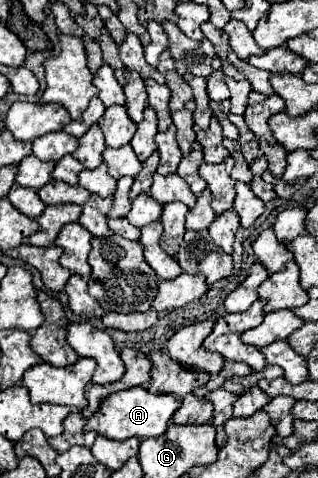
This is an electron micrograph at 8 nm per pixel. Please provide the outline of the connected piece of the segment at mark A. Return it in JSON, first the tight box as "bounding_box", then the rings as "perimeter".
{"bounding_box":[84,386,182,440],"perimeter":[[[134,386],[122,392],[116,392],[114,396],[106,396],[106,400],[102,400],[96,416],[90,416],[86,420],[84,430],[96,430],[98,434],[110,438],[110,440],[128,440],[132,436],[144,440],[144,438],[152,438],[152,436],[160,436],[166,432],[172,414],[176,412],[178,404],[182,402],[180,396],[174,394],[152,394],[142,386]]]}

